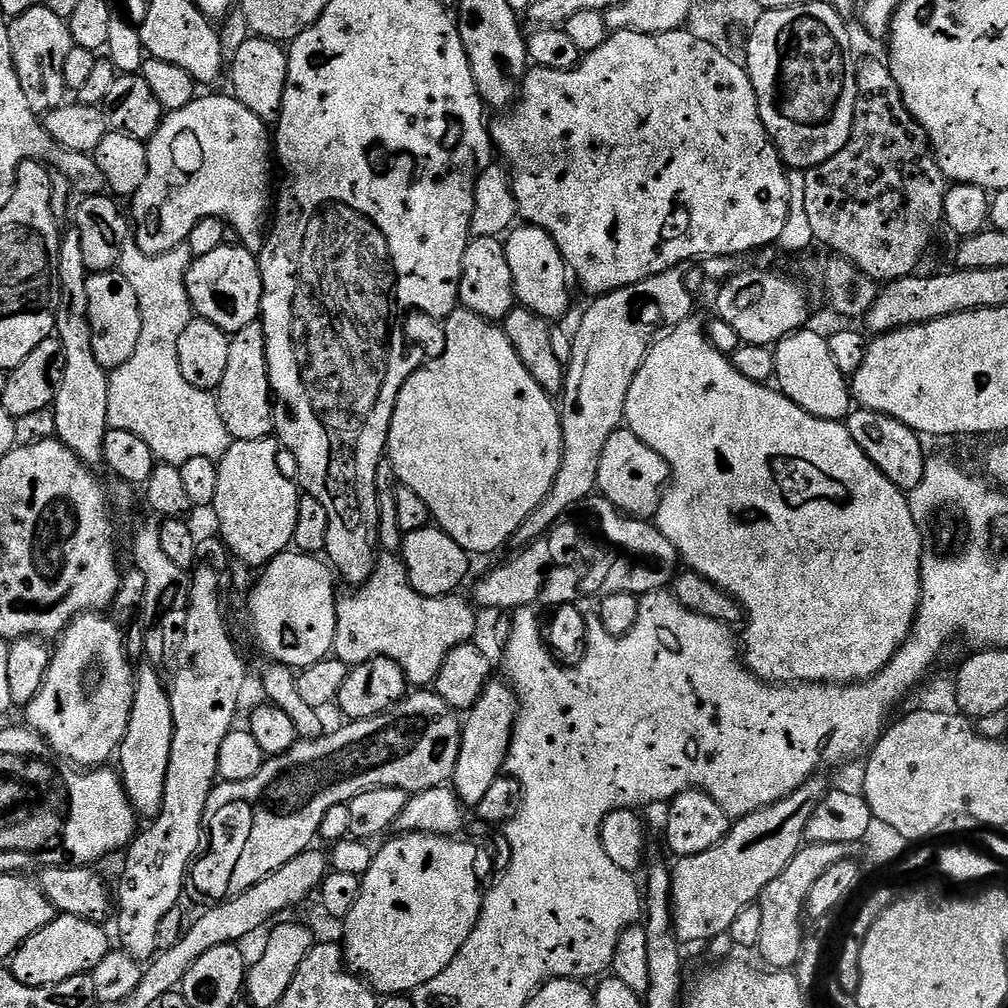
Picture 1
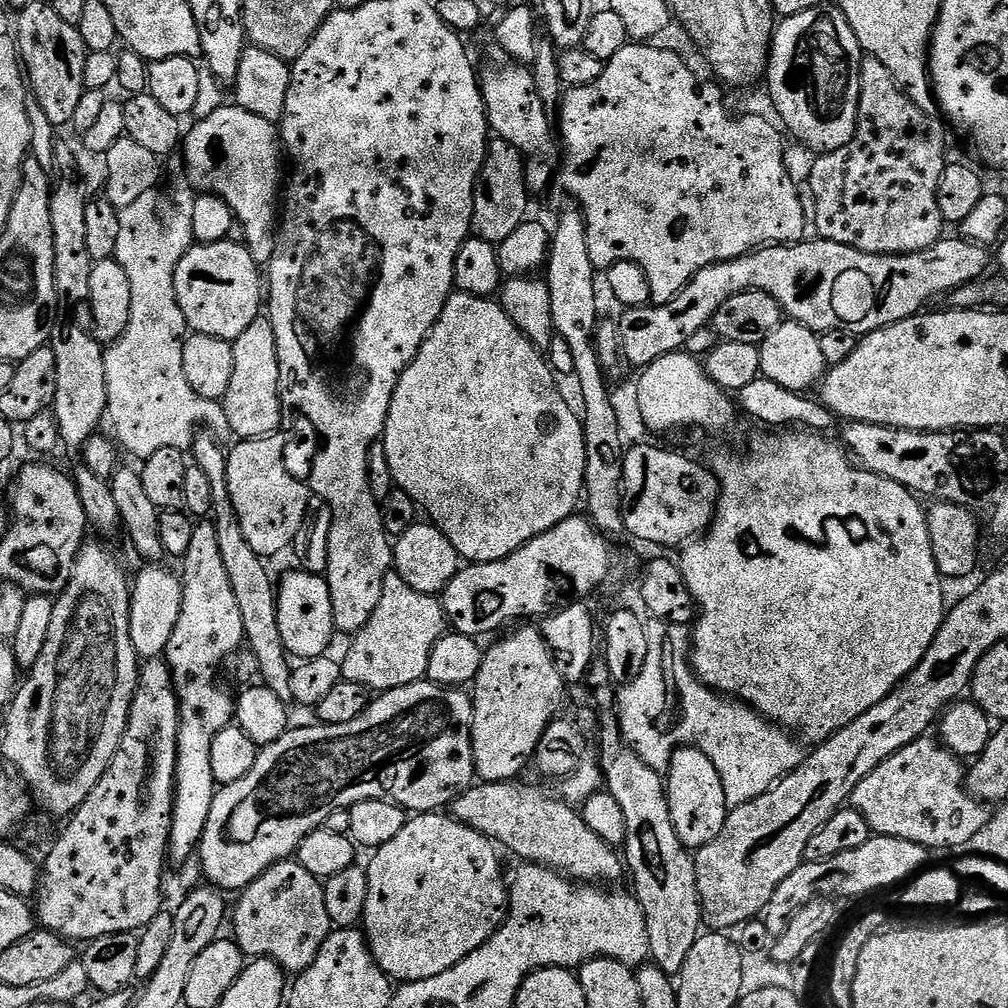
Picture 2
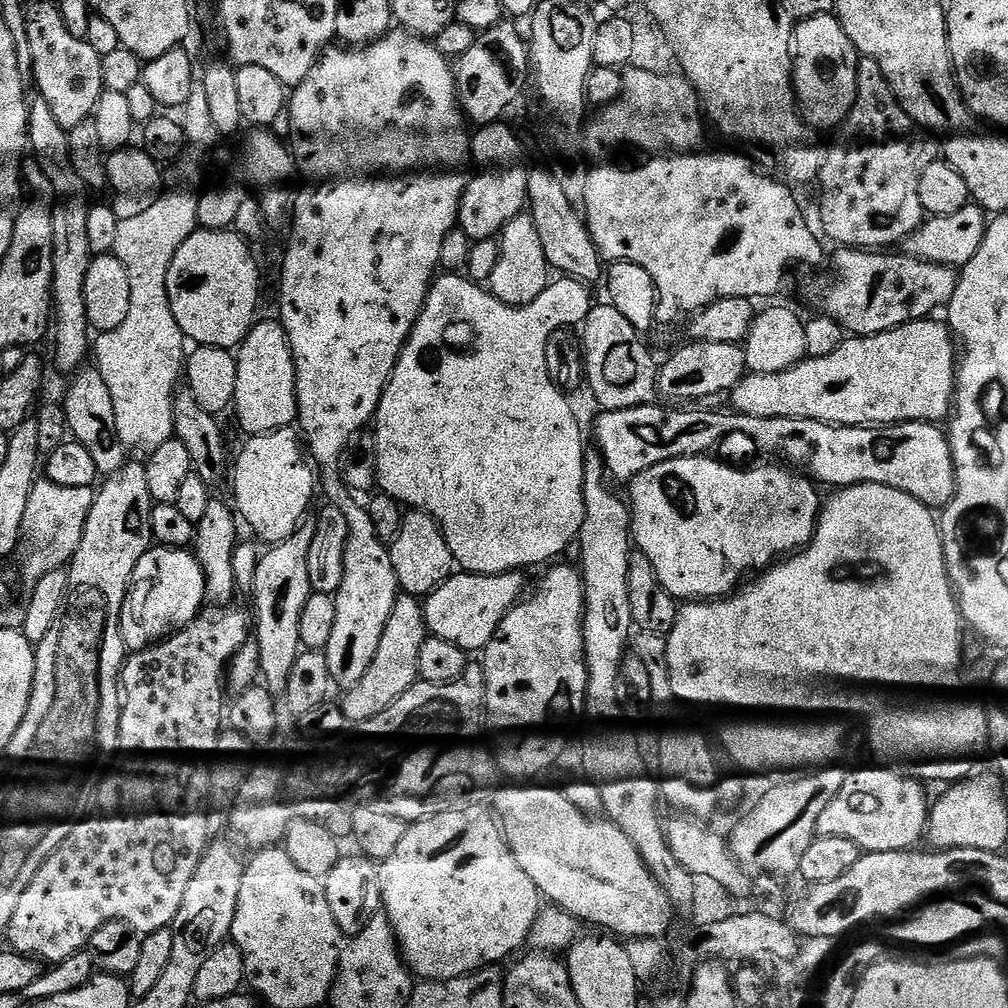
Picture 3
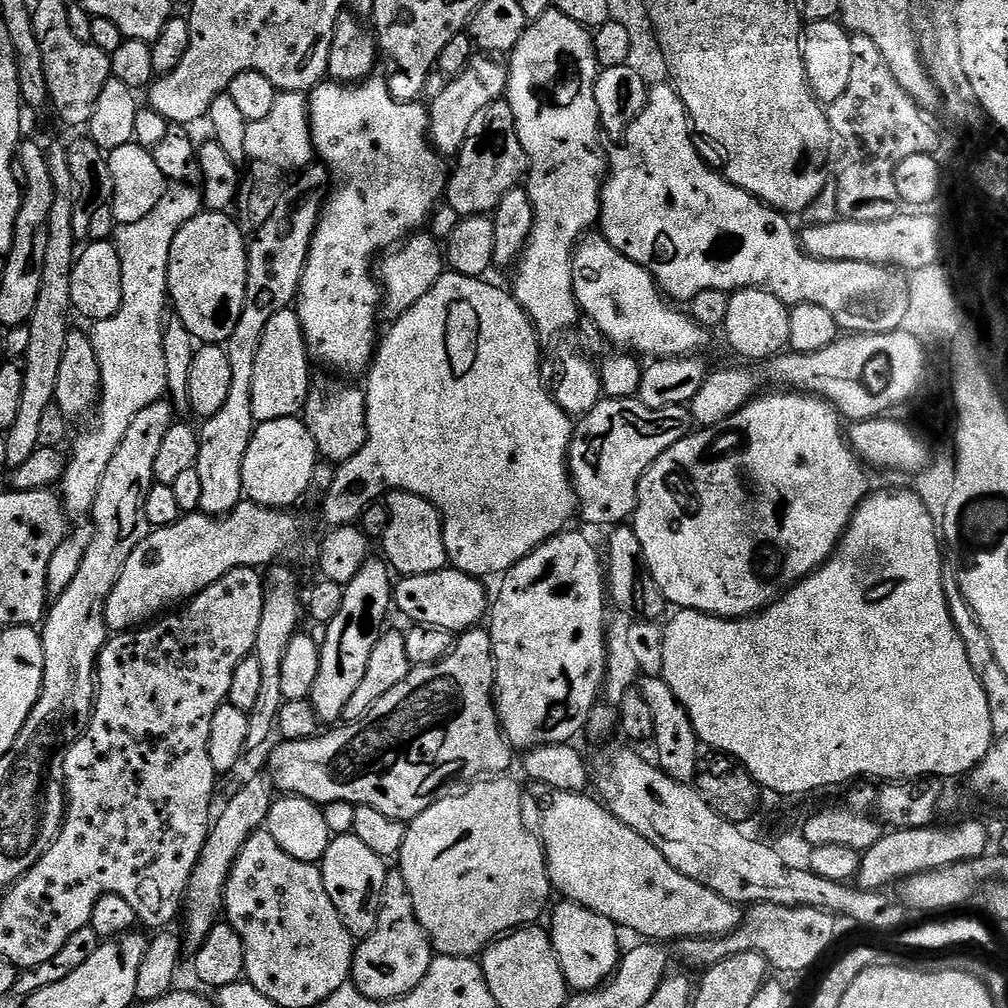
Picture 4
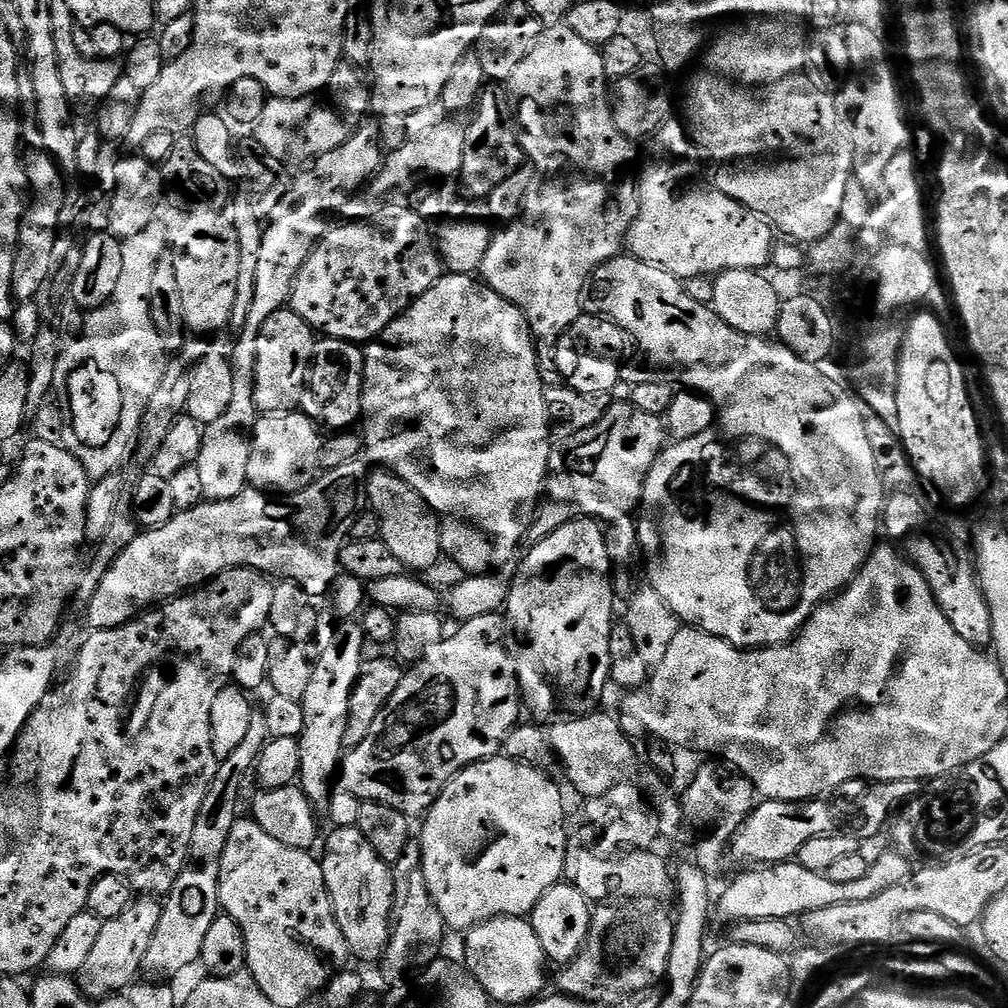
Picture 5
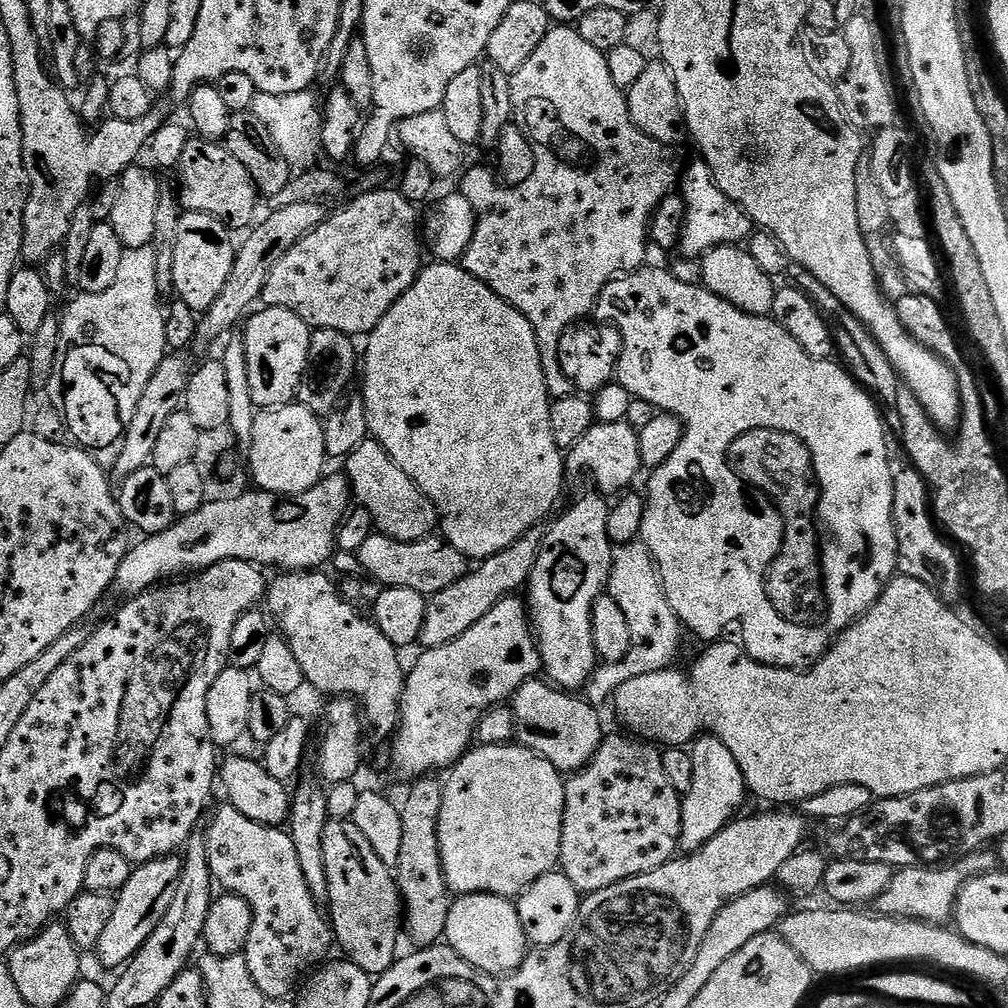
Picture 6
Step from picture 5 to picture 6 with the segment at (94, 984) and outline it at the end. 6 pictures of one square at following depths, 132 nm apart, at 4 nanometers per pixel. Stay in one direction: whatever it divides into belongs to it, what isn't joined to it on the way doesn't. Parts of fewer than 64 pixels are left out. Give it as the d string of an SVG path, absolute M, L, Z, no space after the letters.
M179 855L158 856L145 864L133 867L130 882L122 886L122 890L115 897L114 915L110 923L98 938L98 946L94 949L94 956L100 959L104 968L123 969L128 961L138 954L138 950L158 930L158 922L166 918L166 910L170 910L170 902L174 902L174 894L178 891L178 882L182 874L182 860Z

